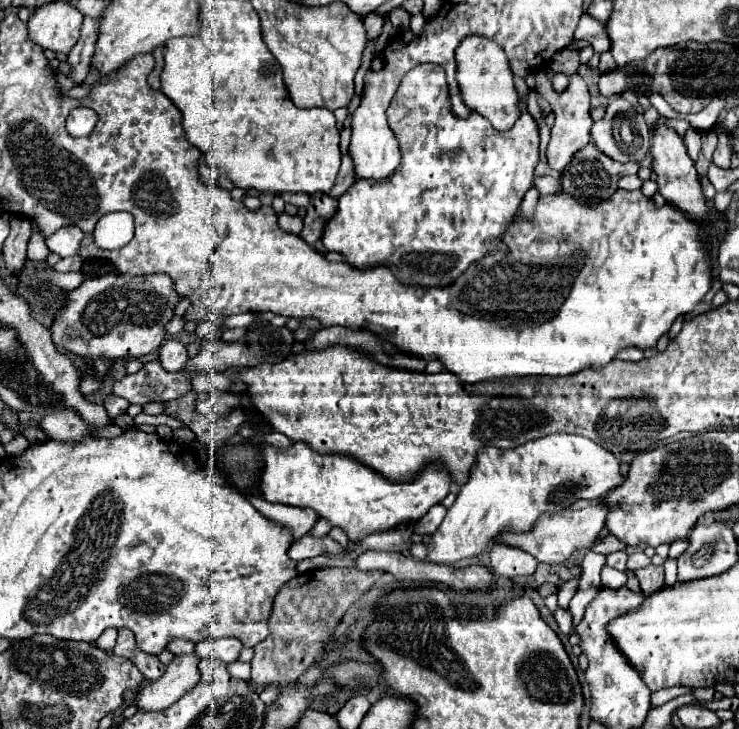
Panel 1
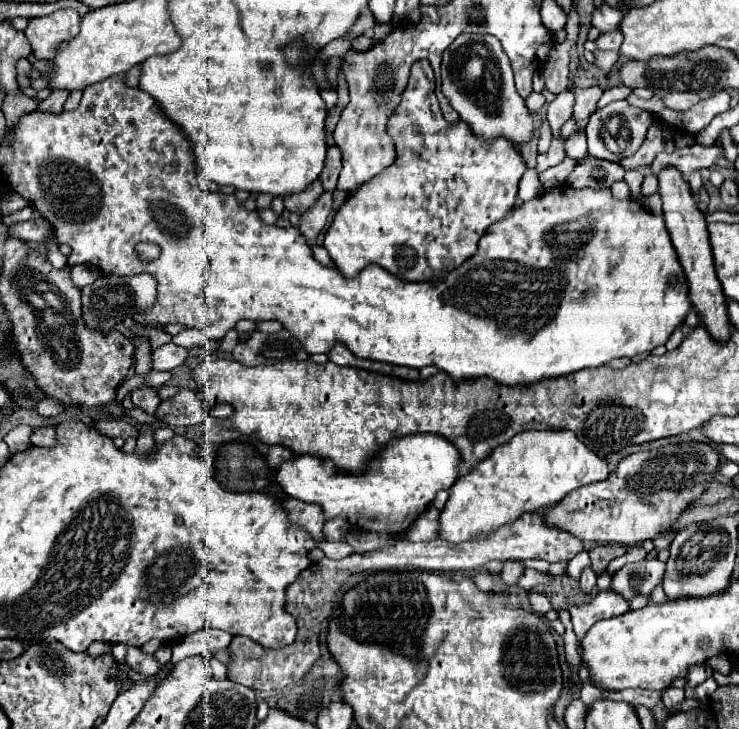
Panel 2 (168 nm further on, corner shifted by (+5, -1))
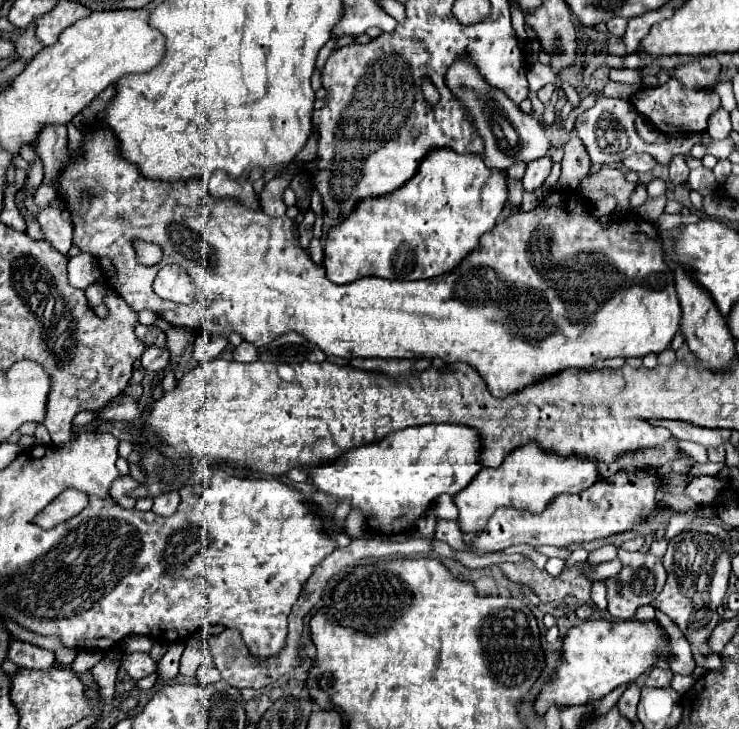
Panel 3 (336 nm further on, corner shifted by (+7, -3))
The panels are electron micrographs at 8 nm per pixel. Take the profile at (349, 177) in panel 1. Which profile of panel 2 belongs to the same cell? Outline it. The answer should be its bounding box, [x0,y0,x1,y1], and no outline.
[299,191,333,241]

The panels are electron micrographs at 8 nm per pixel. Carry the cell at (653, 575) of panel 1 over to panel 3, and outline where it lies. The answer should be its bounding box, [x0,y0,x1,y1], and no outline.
[605,547,667,619]

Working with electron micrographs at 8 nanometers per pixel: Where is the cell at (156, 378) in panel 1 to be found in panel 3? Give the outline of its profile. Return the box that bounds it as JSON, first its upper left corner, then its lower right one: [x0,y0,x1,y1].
[99,395,141,421]

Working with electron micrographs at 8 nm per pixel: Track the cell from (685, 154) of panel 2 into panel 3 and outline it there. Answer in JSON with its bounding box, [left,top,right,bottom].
[623,153,655,171]

